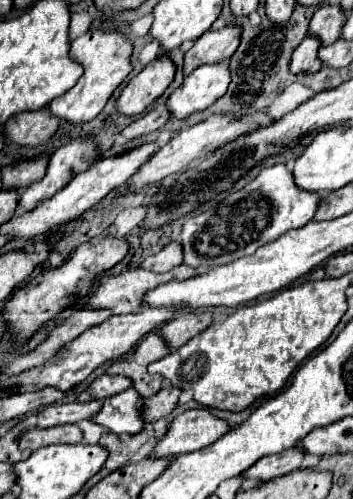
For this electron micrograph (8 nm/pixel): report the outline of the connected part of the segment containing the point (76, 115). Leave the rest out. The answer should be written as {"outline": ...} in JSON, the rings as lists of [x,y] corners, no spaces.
{"outline":[[[94,30],[94,32],[86,32],[80,38],[76,38],[70,44],[70,58],[76,58],[76,62],[82,64],[84,74],[74,84],[74,88],[70,88],[64,96],[56,98],[48,106],[48,110],[54,116],[58,116],[70,124],[84,124],[84,122],[94,120],[102,112],[102,108],[108,102],[108,98],[112,96],[112,92],[132,72],[130,54],[132,54],[132,44],[116,32]]]}

